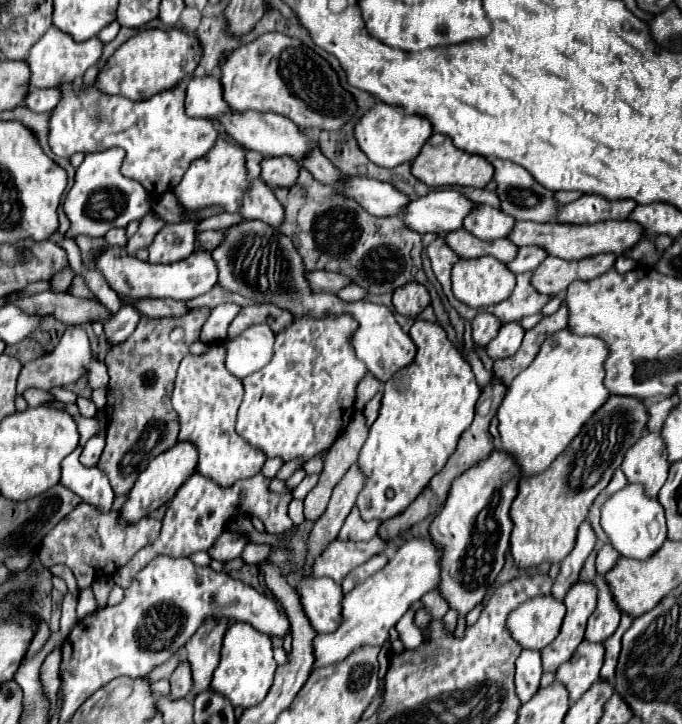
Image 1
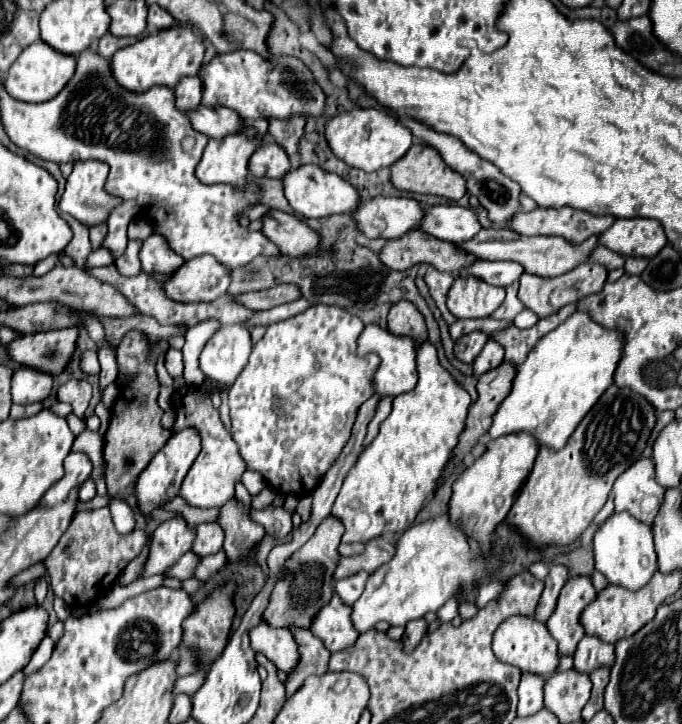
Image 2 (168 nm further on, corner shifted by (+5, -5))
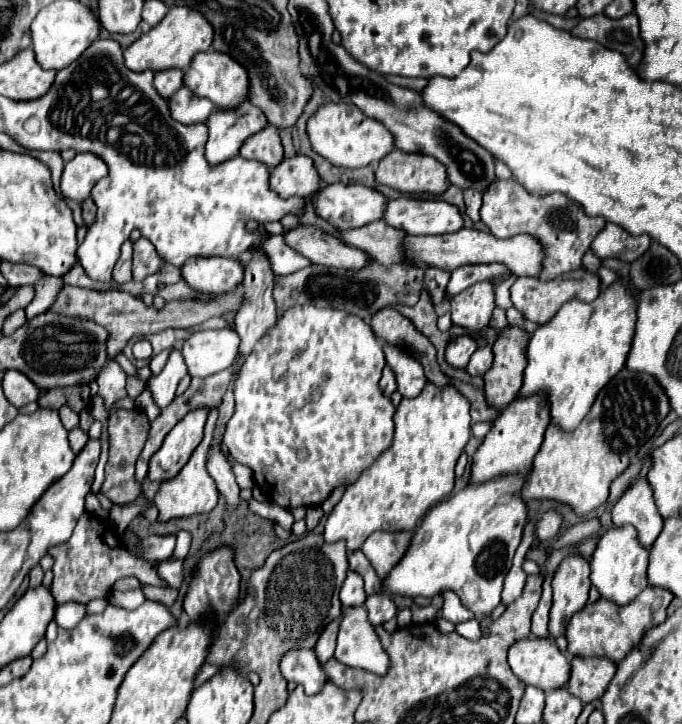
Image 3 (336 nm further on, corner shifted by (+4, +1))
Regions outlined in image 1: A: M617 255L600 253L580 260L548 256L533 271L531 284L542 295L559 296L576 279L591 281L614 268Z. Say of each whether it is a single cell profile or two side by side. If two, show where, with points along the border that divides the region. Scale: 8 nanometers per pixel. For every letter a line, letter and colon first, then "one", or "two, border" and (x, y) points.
A: one

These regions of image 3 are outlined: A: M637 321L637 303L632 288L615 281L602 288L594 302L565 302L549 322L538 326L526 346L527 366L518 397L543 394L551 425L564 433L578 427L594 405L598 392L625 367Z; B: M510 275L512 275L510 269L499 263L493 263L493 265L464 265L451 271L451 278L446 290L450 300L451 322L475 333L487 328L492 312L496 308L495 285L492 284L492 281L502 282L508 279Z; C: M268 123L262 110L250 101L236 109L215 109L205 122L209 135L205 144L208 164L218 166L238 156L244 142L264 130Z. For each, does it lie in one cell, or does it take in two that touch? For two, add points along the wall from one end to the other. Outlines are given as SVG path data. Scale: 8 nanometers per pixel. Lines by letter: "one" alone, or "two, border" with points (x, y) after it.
A: one
B: two, border (491, 282), (488, 280), (476, 281), (462, 291), (455, 293), (449, 299)
C: one

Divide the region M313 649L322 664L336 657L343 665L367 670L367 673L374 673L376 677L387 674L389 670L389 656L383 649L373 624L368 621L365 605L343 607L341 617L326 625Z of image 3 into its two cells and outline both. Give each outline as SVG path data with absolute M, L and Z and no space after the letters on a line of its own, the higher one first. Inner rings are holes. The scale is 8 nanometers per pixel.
M365 605L343 607L340 619L334 657L343 665L367 670L367 673L374 673L376 677L387 674L389 656L383 649L373 624L368 621Z
M340 618L330 621L320 633L320 637L313 648L316 657L322 664L334 657L340 622Z

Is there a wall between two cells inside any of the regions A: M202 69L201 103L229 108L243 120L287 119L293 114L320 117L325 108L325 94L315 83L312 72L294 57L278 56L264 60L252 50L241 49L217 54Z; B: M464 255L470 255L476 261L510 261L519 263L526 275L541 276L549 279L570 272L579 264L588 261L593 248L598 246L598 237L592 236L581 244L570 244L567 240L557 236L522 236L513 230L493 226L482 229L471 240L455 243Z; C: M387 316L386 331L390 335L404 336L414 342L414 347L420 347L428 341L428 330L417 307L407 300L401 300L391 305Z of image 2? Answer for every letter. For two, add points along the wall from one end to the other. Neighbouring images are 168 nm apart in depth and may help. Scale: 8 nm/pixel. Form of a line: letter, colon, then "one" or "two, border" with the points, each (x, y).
A: one
B: one
C: one

